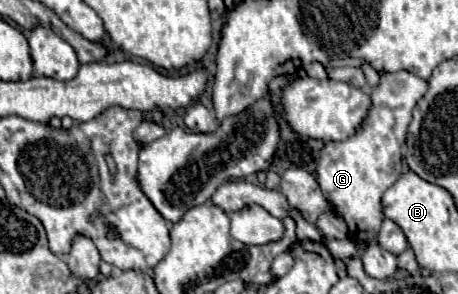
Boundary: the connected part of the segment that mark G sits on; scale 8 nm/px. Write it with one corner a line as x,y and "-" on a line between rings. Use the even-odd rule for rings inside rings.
386,73
380,77
380,85
372,91
372,111
360,131
344,141
330,141
322,149
316,175
320,189
332,209
346,221
348,237
354,243
370,243
384,221
382,195
396,183
402,171
402,145
406,141
406,129
412,121
412,109
418,99
428,91
428,81
408,73

